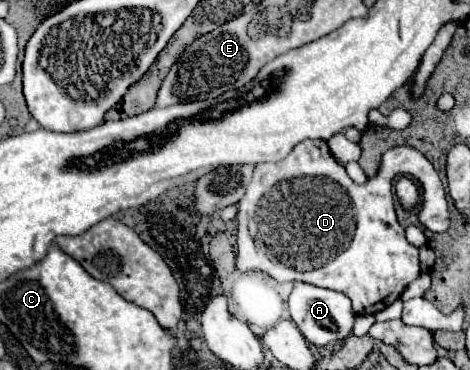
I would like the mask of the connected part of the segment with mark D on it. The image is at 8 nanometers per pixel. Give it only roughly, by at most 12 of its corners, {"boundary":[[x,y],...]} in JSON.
{"boundary":[[323,140],[255,166],[237,204],[237,268],[393,304],[418,218],[449,226],[445,188],[397,146],[355,184]]}

